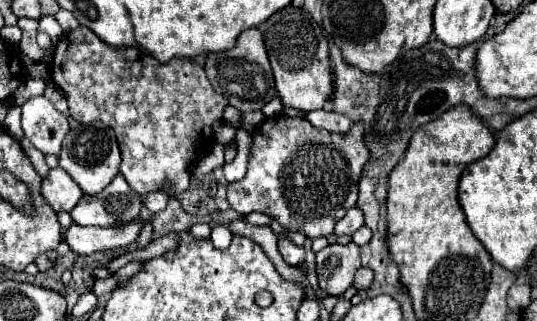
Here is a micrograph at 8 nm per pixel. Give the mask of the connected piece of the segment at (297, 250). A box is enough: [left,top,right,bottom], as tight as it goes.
[278,238,304,266]

